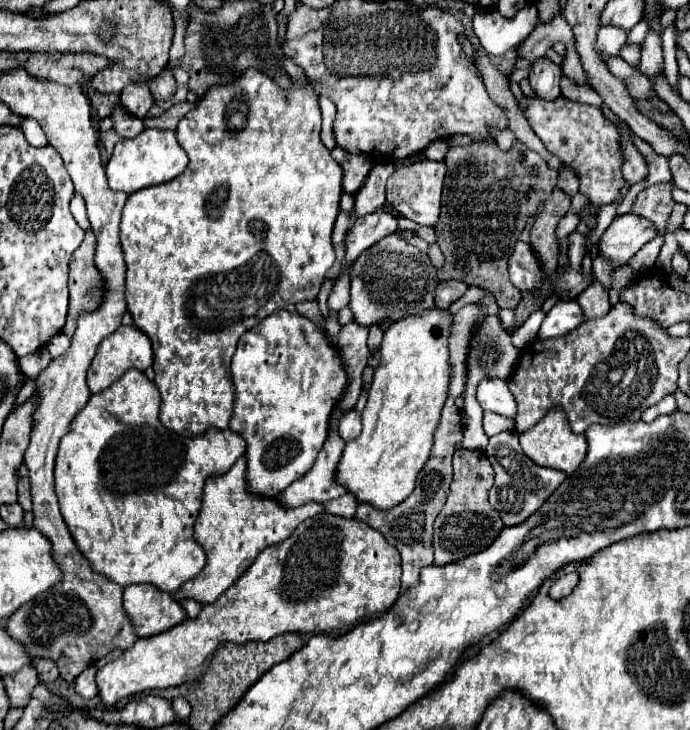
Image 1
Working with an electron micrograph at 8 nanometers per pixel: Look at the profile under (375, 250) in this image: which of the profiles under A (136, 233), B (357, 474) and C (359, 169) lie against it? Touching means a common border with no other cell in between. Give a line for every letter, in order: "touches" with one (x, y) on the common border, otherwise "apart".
A: apart
B: touches (412, 315)
C: apart

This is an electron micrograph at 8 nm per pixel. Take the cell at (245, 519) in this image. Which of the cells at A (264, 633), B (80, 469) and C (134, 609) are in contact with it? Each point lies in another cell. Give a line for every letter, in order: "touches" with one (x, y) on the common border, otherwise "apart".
A: touches (257, 555)
B: touches (197, 518)
C: touches (175, 599)

